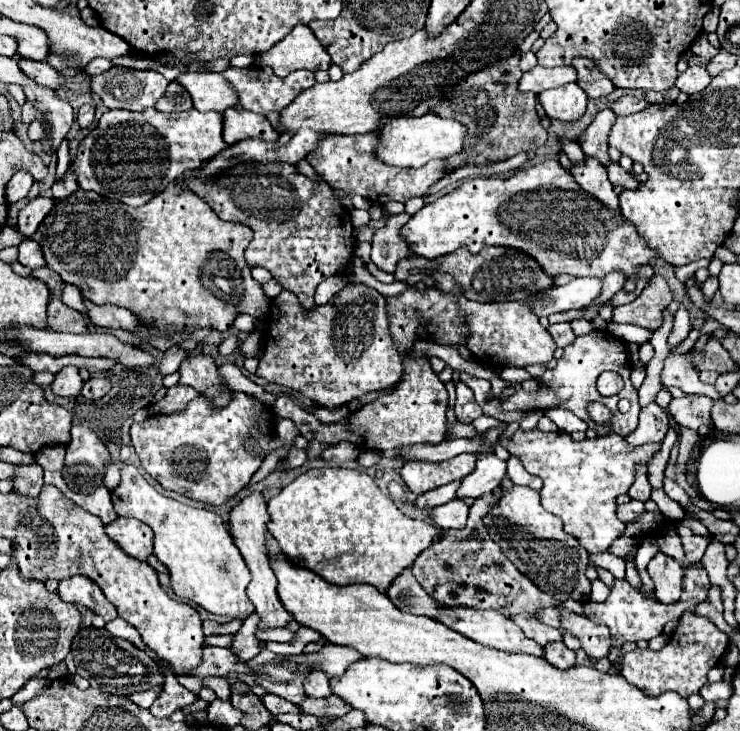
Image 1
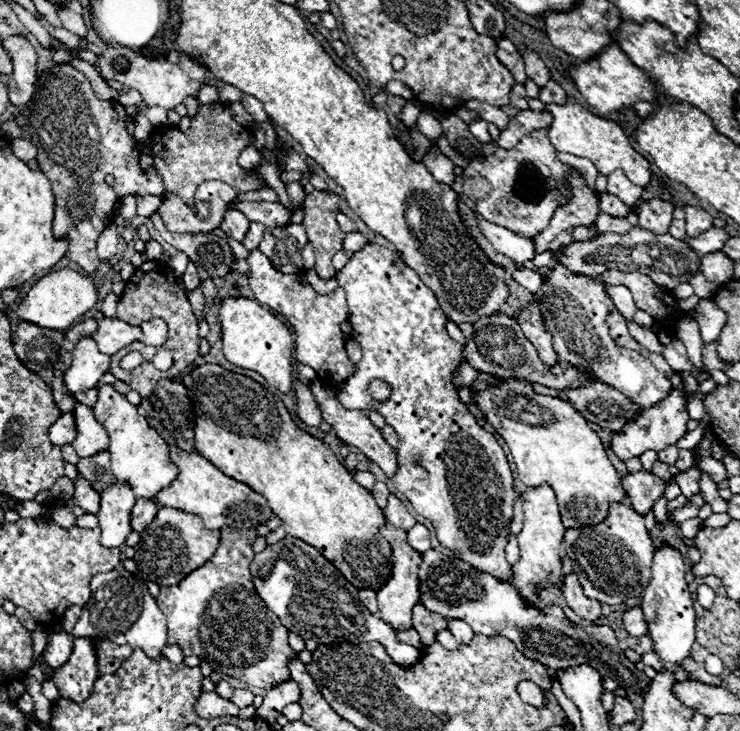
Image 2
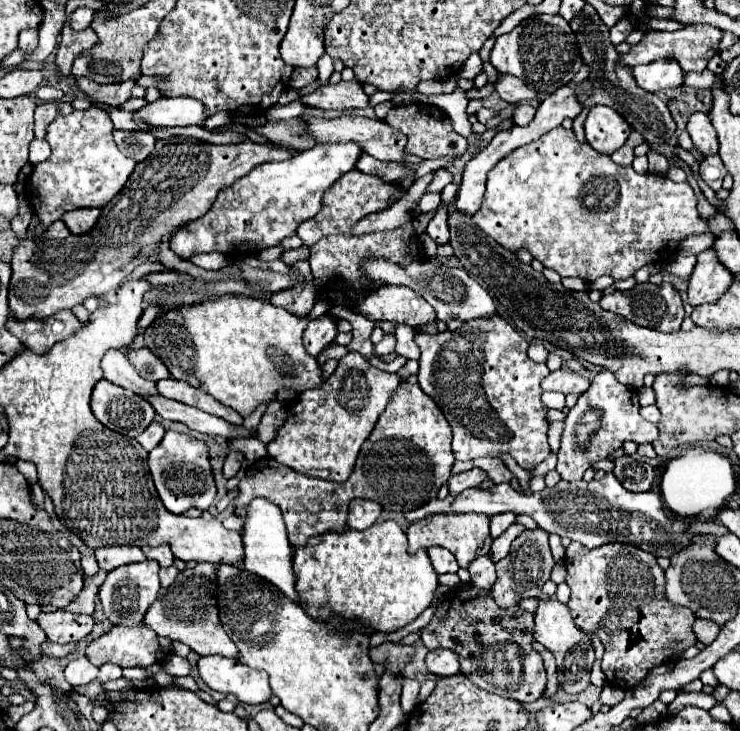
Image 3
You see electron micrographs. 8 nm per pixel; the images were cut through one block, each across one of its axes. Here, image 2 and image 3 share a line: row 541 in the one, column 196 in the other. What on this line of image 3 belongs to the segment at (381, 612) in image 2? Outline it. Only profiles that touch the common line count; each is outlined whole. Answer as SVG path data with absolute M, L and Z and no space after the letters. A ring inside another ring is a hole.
M164 378L164 380L158 380L156 386L164 398L172 398L172 400L178 400L182 404L196 406L204 412L210 412L210 414L224 418L230 424L242 424L242 416L236 410L226 408L224 404L220 404L218 400L214 400L212 396L208 396L206 392L202 392L200 388L196 388L188 382L180 382L176 378Z

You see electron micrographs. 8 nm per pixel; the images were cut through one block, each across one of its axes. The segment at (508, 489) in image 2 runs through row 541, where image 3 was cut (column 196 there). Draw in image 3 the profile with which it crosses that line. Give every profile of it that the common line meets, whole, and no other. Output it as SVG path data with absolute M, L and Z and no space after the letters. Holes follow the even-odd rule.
M166 430L162 442L150 452L148 468L158 490L158 496L168 512L182 514L188 508L208 510L216 498L216 482L210 466L208 446L202 440L196 440L188 434L176 430Z

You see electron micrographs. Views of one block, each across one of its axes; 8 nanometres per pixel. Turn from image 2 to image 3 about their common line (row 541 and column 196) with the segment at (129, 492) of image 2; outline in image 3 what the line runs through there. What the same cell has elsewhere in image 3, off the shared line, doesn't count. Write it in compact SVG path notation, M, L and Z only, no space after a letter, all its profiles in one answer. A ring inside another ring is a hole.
M160 98L138 110L138 116L156 126L204 126L208 114L204 114L204 104L194 98Z

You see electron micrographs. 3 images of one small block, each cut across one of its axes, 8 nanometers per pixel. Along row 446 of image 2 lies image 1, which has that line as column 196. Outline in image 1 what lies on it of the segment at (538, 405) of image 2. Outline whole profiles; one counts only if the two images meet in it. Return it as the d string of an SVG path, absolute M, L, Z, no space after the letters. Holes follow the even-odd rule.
M132 464L122 468L122 482L112 490L112 504L120 516L136 518L152 528L154 554L168 568L176 596L186 598L216 616L244 620L256 612L246 596L246 586L252 576L228 528L216 512L188 508L182 502L158 494Z

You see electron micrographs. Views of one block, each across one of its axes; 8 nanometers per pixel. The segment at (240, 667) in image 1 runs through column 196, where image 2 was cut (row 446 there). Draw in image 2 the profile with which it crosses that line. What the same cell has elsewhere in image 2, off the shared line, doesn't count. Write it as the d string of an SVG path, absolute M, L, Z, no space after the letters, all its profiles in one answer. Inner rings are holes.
M670 444L668 448L664 448L664 450L658 452L658 460L660 460L660 462L666 462L668 466L672 466L672 464L676 462L676 458L678 458L678 448L676 448L676 444Z

